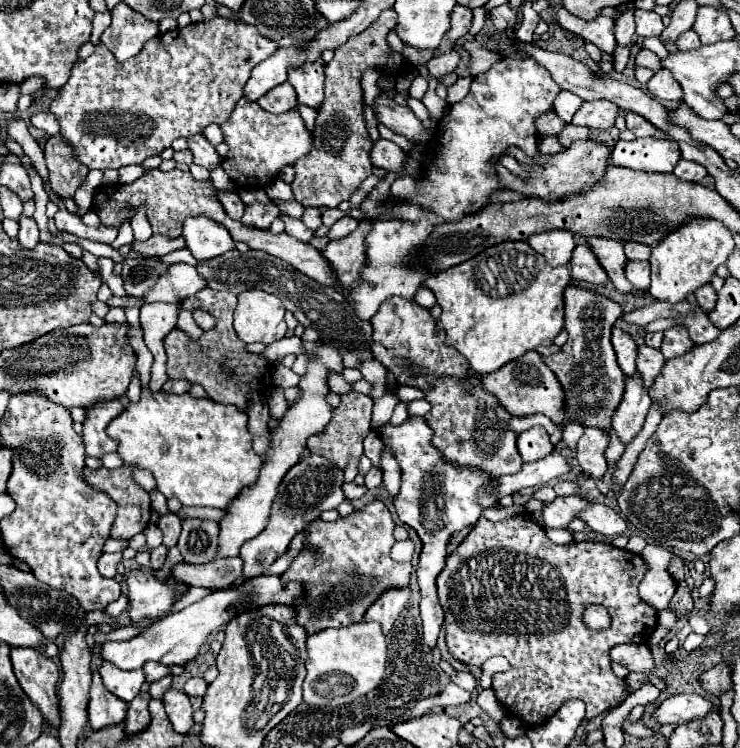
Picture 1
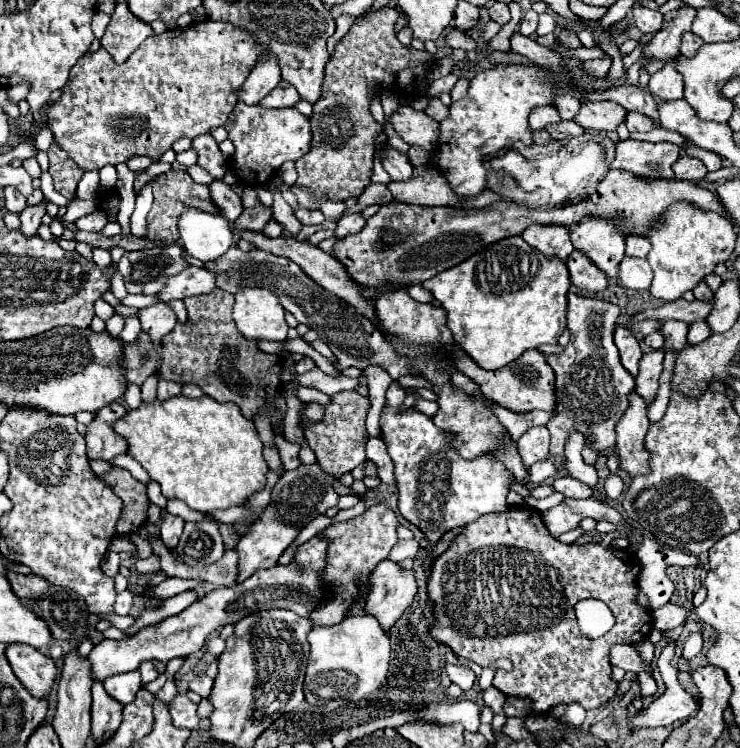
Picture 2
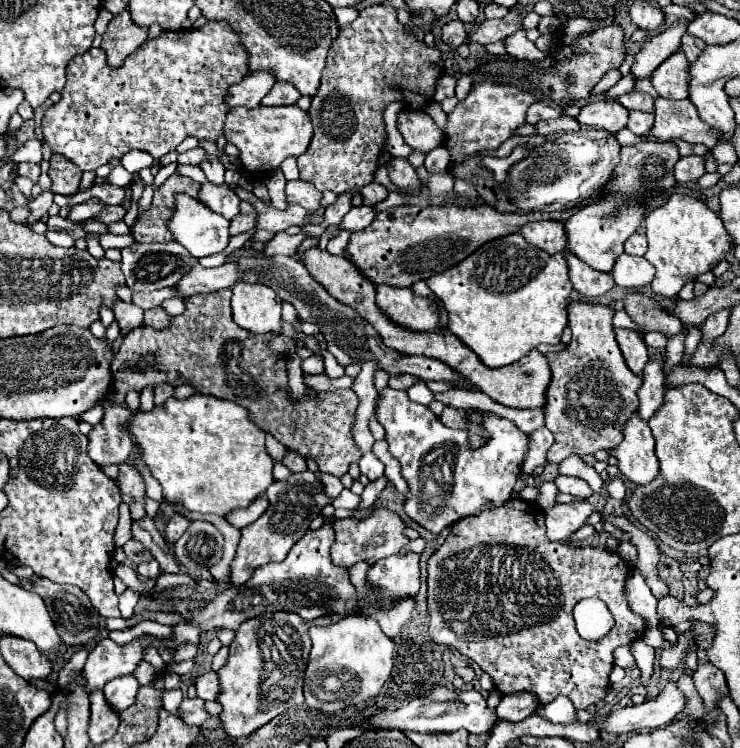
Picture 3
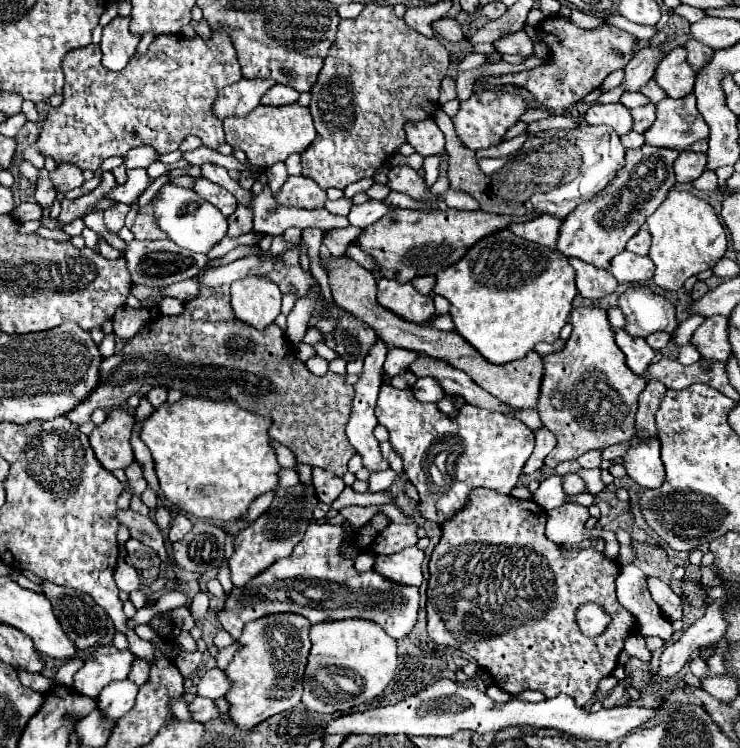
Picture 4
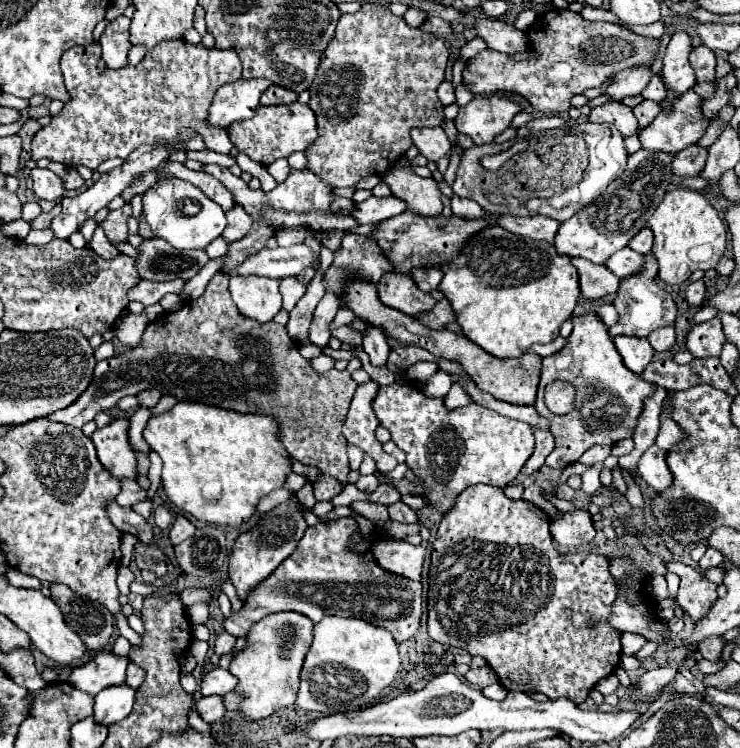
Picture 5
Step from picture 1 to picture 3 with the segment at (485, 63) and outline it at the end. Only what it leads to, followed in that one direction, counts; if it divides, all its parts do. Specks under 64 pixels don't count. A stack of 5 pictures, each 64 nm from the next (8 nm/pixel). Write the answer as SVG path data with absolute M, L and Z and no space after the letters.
M454 20L454 22L448 22L442 26L442 40L452 46L452 48L458 48L462 44L468 44L468 34L466 34L466 28L462 22Z

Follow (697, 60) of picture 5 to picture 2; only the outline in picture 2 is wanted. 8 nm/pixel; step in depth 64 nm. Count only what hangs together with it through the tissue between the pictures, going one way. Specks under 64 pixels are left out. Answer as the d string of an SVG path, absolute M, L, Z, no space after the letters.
M684 32L682 44L680 44L680 54L682 54L682 56L694 56L702 44L704 44L704 42L702 42L696 34Z

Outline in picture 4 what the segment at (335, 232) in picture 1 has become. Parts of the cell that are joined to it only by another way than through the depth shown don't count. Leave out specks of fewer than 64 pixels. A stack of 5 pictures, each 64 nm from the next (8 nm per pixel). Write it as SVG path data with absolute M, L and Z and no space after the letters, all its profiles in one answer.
M368 200L360 206L352 206L350 214L348 214L348 222L356 228L366 228L374 222L378 222L384 214L388 214L392 208L388 208L384 202L376 202L376 200Z

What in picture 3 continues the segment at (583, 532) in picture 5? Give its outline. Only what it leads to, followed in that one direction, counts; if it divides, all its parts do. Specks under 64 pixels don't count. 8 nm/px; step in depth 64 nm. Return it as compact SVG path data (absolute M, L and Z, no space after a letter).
M576 500L570 504L556 504L544 510L546 516L546 534L550 540L566 542L570 534L574 534L586 518L596 510L588 500Z

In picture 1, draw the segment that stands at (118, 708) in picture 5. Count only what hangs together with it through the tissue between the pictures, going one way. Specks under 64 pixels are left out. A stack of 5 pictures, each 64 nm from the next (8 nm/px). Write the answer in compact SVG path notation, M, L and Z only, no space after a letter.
M102 660L98 672L100 672L102 680L104 680L104 686L112 694L116 694L118 698L122 698L126 702L136 698L142 684L146 682L142 670L120 670L114 664L108 664L108 660Z

